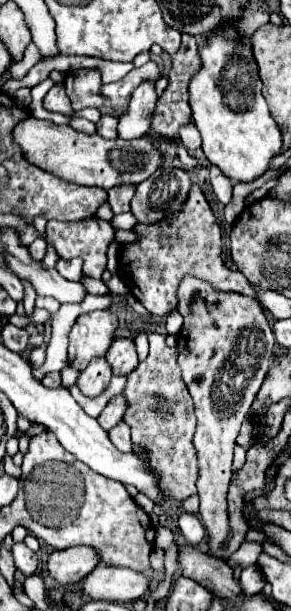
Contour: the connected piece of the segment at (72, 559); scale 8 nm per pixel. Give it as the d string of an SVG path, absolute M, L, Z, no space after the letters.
M73 547L53 551L47 559L47 573L57 583L77 583L89 575L97 563L99 559L95 559L95 551L91 551L91 547Z

